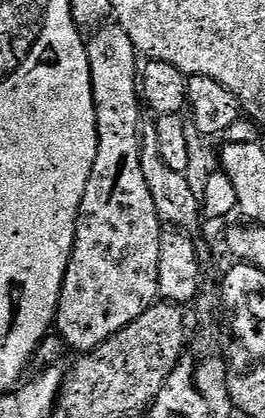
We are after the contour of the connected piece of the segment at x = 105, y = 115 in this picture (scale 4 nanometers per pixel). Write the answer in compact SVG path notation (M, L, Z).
M117 24L91 33L86 42L94 107L98 121L98 151L84 200L78 209L74 251L62 281L56 334L79 355L95 350L159 301L158 273L164 233L142 167L140 55L132 36Z

